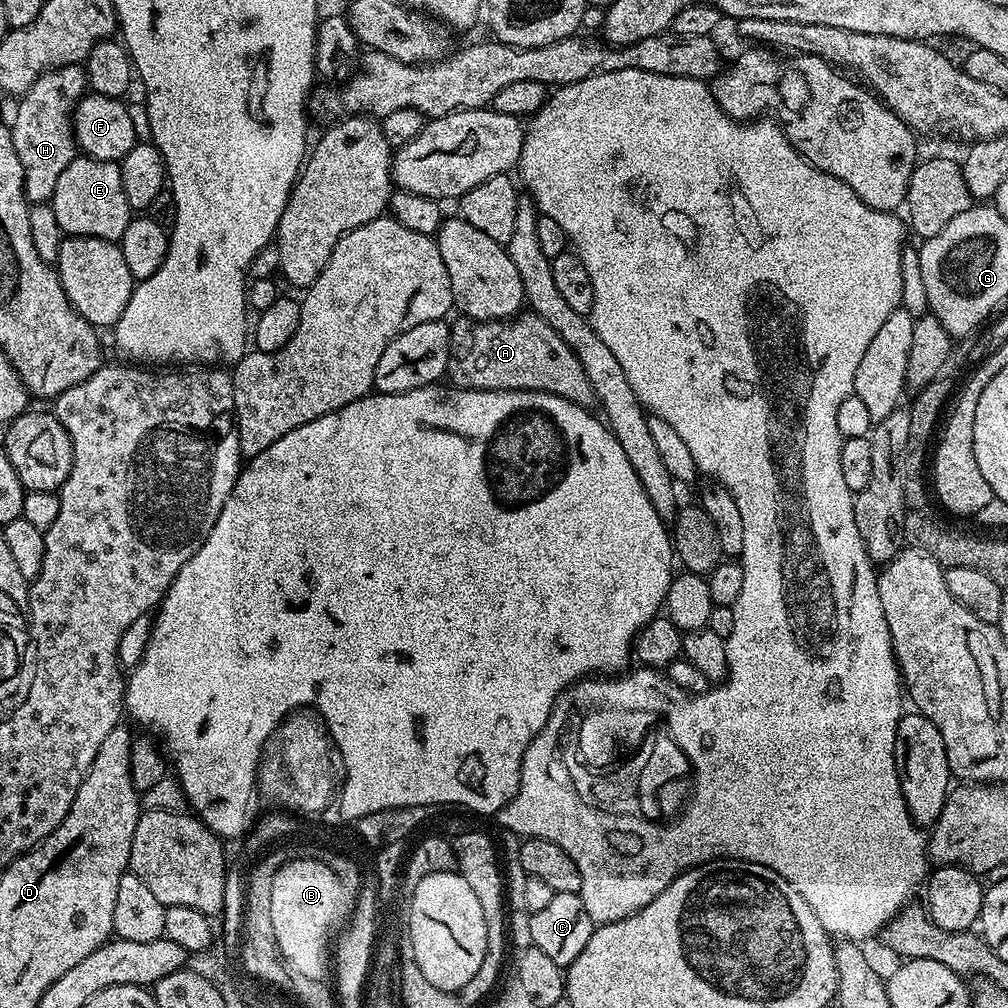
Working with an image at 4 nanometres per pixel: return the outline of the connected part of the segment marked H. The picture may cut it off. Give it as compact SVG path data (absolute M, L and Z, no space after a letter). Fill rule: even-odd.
M67 64L41 74L34 86L30 86L30 90L19 97L17 104L20 105L16 108L16 117L10 121L10 127L14 138L14 151L18 153L18 162L22 162L24 197L28 199L29 205L51 201L57 178L62 175L62 170L66 170L66 166L70 166L70 162L76 159L78 149L76 134L72 131L72 113L88 91L87 71L80 64Z

